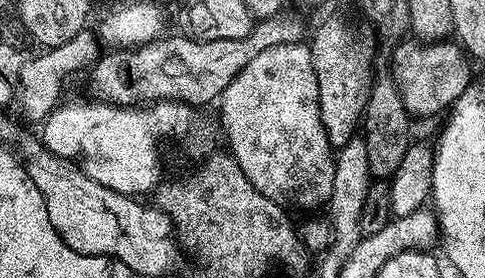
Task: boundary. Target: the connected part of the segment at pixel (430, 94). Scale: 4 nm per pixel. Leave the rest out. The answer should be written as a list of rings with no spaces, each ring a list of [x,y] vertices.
[[[401,40],[392,48],[393,67],[391,73],[397,85],[399,96],[402,97],[406,112],[414,119],[429,118],[432,114],[448,111],[453,103],[463,96],[469,87],[468,53],[456,41],[422,42],[418,40]]]

